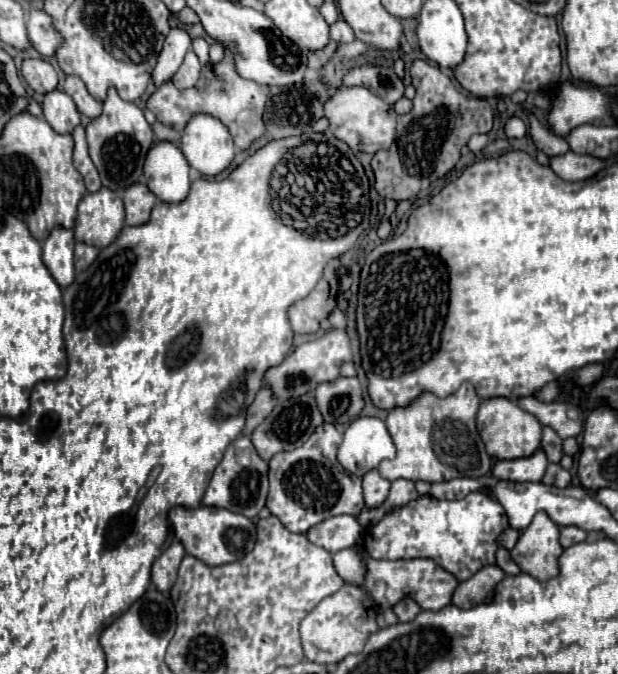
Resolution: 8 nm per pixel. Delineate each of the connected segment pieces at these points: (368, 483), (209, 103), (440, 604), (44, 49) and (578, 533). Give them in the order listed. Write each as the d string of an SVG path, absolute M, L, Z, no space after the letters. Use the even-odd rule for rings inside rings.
M377 469L367 471L363 475L363 495L365 495L365 505L367 507L379 507L387 495L389 495L391 483L379 475Z
M225 47L225 57L219 63L207 63L203 65L203 73L201 79L195 87L191 89L177 89L173 87L173 83L163 83L161 87L157 87L151 97L147 99L147 107L155 113L155 117L173 127L175 131L183 131L187 121L197 115L197 113L207 113L217 117L219 121L223 121L229 127L229 133L233 135L233 141L239 149L247 149L257 137L261 137L265 133L263 127L263 111L265 111L265 101L269 95L269 87L267 85L259 85L247 79L241 79L233 67L233 55L229 55L229 49Z
M361 541L355 543L355 551L361 555L361 559L365 559L365 567L369 567L369 575L365 575L363 589L373 597L373 601L379 605L379 609L393 607L405 595L413 597L427 611L439 611L451 603L451 595L457 587L457 579L455 579L455 575L451 575L449 571L439 567L433 559L377 561L365 553Z
M33 7L29 11L27 31L29 31L31 47L35 51L39 51L43 57L53 57L57 47L63 41L63 37L53 29L51 17L43 9L37 9L37 7Z
M561 527L561 535L559 535L563 549L585 541L585 537L587 537L587 533L583 529L579 529L579 527Z

